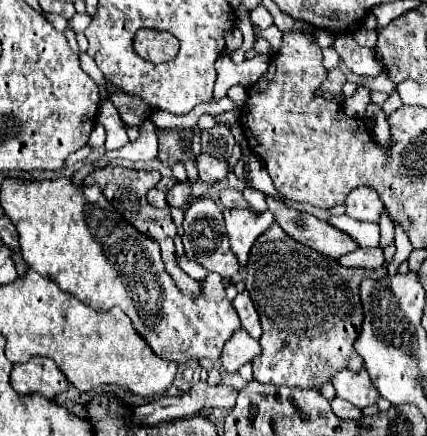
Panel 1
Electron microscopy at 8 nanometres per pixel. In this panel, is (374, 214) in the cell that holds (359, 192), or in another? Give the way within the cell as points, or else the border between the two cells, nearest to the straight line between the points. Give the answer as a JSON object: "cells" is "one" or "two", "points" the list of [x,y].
{"cells":"one","points":[[373,209]]}

